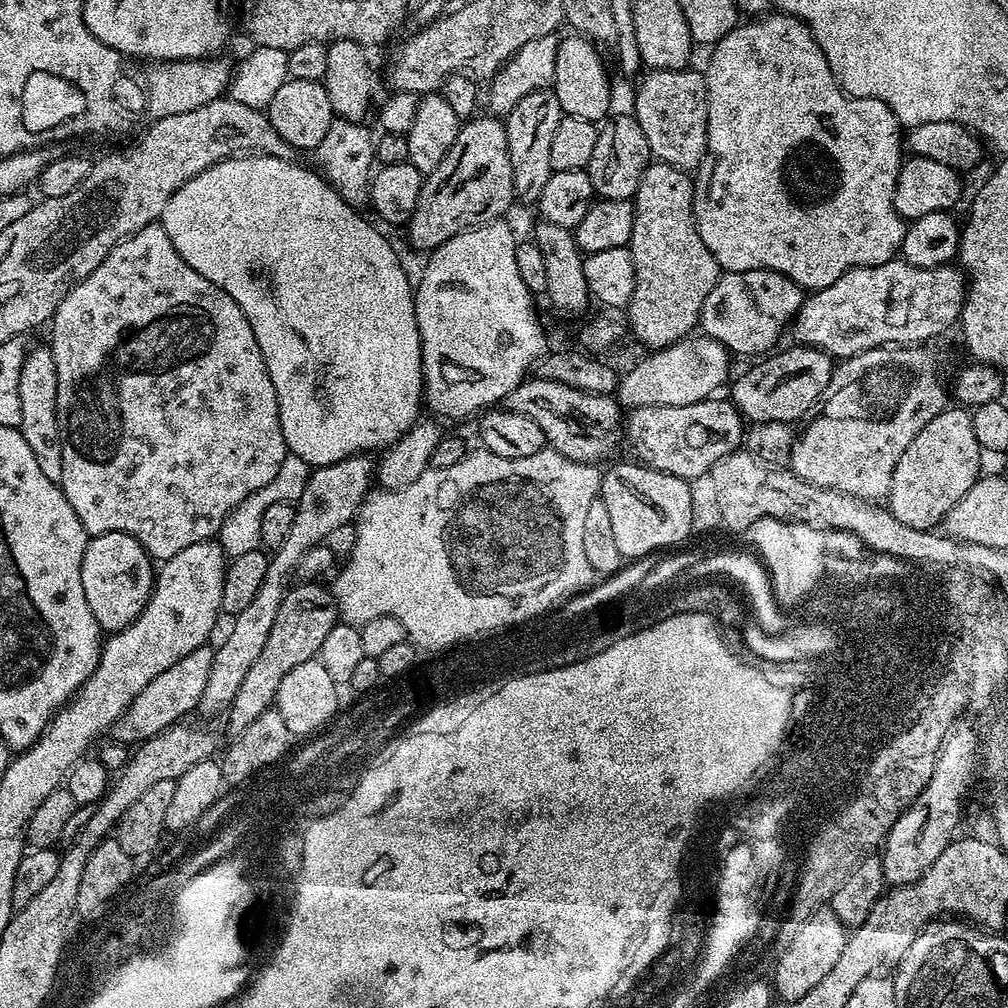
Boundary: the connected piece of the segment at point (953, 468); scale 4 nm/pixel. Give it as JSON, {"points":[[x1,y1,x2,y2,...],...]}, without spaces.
{"points":[[964,406,945,408,918,430,914,442,906,446,906,454,898,458,886,497,888,511,906,526,935,529,970,486,980,479,980,456,982,449,978,446,978,438,974,438,971,411]]}

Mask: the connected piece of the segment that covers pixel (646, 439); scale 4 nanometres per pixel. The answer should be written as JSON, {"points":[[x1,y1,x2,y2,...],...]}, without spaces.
{"points":[[709,398,702,402,694,402,690,406,638,406,631,409,626,416,626,448,633,452,639,463,645,464,666,474,674,474,689,482,696,482,699,476,707,477,712,467,726,454,737,451,741,447,746,431,746,421,740,415,731,399]]}

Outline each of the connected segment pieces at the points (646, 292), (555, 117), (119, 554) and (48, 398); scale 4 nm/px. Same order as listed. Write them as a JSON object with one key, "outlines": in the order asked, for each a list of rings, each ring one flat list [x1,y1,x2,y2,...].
{"outlines":[[[659,162,649,163,648,169,642,174,642,182,638,182,638,190,634,197,636,213,630,245,636,281,626,315,629,326,648,350,668,348,671,344,677,344,693,331,692,327,695,329,699,325,702,306,706,298,710,298,710,290,714,290,722,275,722,269,718,266,714,254,706,250,706,242,702,242,696,229,696,215,692,209,693,187,693,177,685,169]],[[551,90,531,92,510,110,506,117,504,129,510,150,510,170,514,174,514,190,519,203,535,205,542,194,542,186,552,177,550,166,550,145,554,130,558,130,561,118,556,93]],[[111,532,89,539,86,554,82,554,82,590,86,590,90,614,94,614,105,633,120,632,140,615,153,583,154,561,133,536]],[[29,347,28,357,22,362,22,378,18,380,18,399,22,401,22,422,20,433,26,438,26,446,30,446,42,474,50,478,50,482,59,484,62,478,62,450,64,443,60,440,60,427,56,417,58,406,58,366,54,366,54,354,51,347]]]}

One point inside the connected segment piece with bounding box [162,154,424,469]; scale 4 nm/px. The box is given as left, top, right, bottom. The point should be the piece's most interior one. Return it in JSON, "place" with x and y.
{"place":[335,316]}

